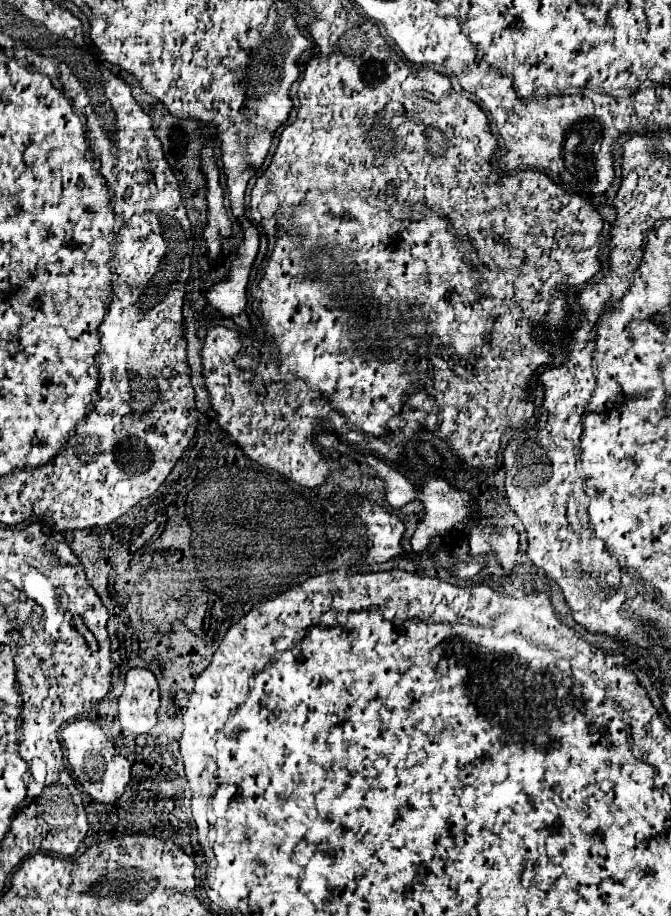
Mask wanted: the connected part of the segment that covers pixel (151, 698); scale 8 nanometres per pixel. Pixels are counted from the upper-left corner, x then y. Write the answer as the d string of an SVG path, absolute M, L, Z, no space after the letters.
M131 668L117 706L117 720L123 730L133 734L149 732L157 724L159 708L159 688L153 672L147 668Z

